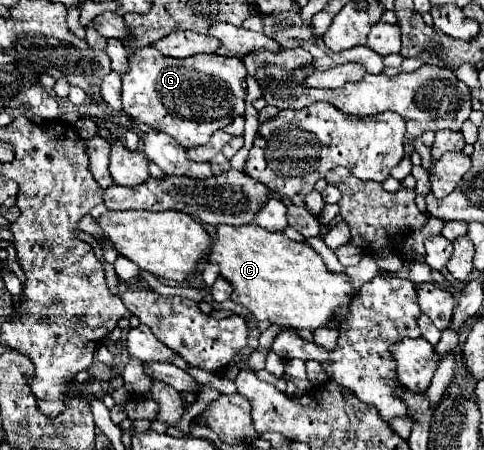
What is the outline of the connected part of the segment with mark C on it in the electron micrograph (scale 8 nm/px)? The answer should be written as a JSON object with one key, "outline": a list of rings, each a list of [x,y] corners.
{"outline":[[[254,224],[246,226],[218,226],[218,238],[214,240],[210,262],[220,264],[220,274],[226,278],[232,286],[232,300],[240,306],[244,306],[258,322],[268,320],[272,324],[290,326],[290,328],[324,328],[328,322],[346,324],[350,316],[350,304],[356,294],[350,278],[346,274],[330,272],[324,264],[324,260],[314,252],[312,246],[304,242],[294,242],[286,238],[282,232],[268,232],[264,228],[258,228]]]}

